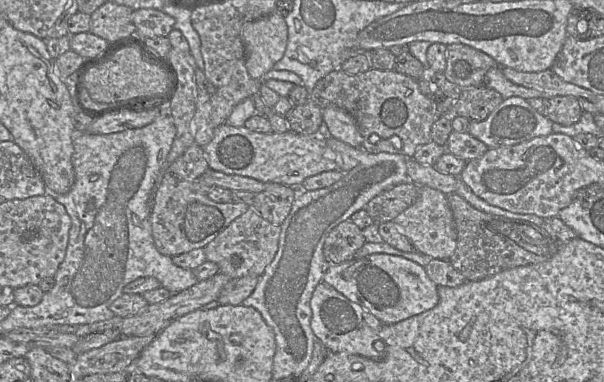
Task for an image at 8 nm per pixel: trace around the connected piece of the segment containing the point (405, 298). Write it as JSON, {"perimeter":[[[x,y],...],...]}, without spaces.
{"perimeter":[[[374,253],[336,265],[328,264],[322,281],[362,306],[385,325],[421,314],[439,302],[438,285],[428,277],[425,268],[391,254]]]}

